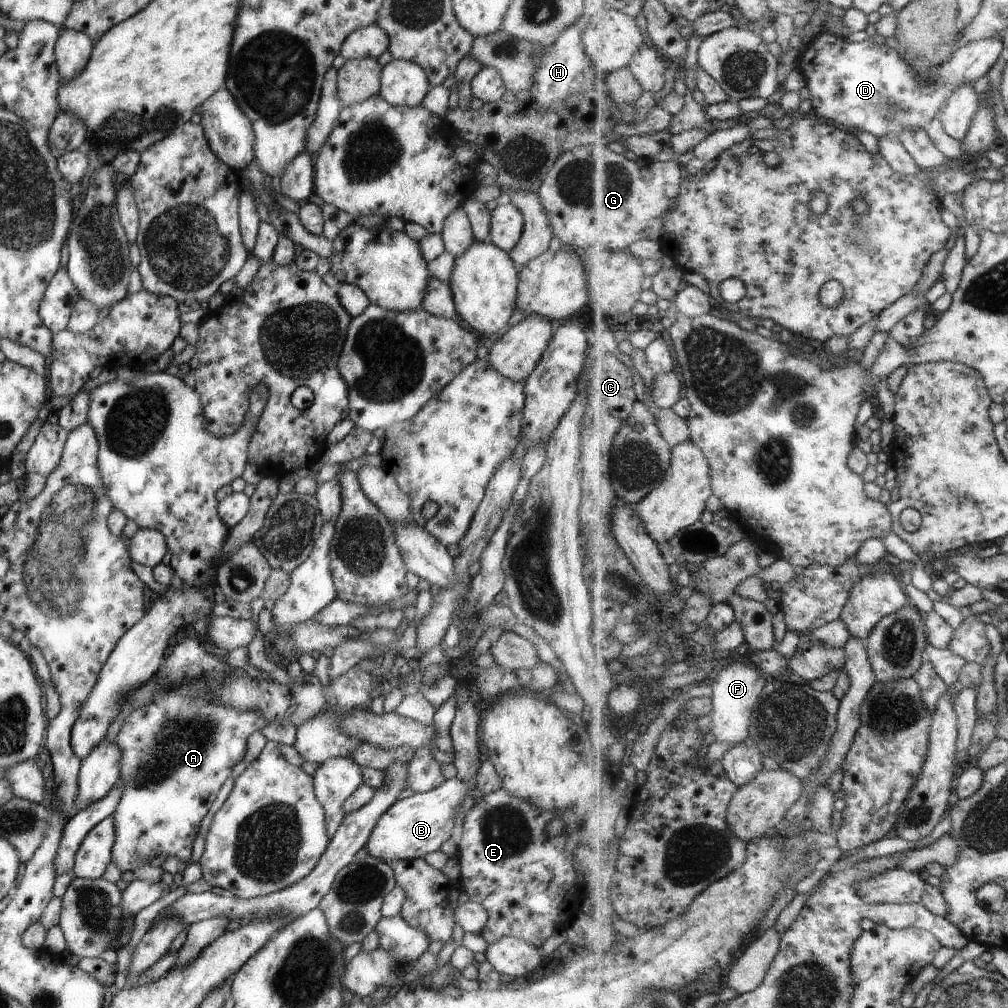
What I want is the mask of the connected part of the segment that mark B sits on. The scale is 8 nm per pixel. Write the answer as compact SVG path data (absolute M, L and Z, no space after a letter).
M455 777L445 779L435 788L391 803L377 817L362 848L369 856L386 862L393 859L413 860L436 851L451 835L459 802L465 795L475 794L474 778L465 781Z

